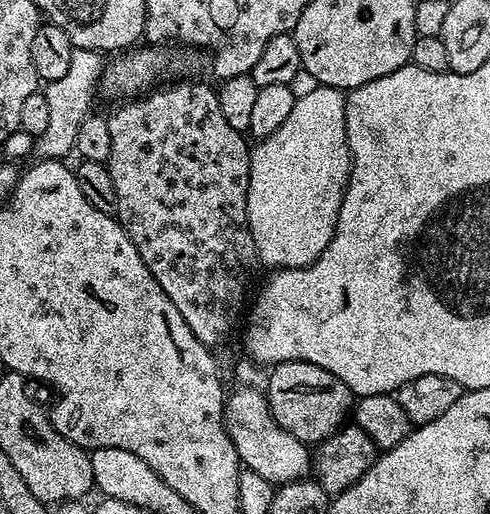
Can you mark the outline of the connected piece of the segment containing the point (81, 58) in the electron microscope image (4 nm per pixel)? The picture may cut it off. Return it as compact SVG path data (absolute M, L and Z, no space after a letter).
M74 48L67 73L62 78L43 87L42 91L47 99L49 117L47 129L34 139L32 154L37 161L62 160L66 158L66 155L73 153L79 126L82 125L91 111L90 106L94 92L97 93L103 67L104 58L101 53L90 51L87 48Z

